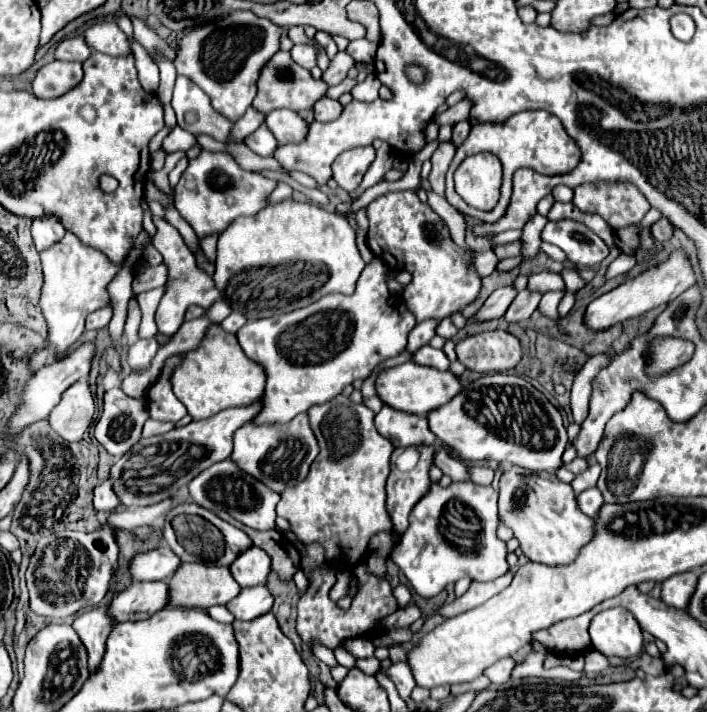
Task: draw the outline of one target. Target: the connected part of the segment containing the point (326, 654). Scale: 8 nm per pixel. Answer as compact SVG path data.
M313 640L311 642L311 650L313 650L313 654L321 660L321 662L325 662L325 664L329 664L331 668L333 666L337 666L337 660L335 660L335 656L333 656L333 650L331 648L325 648L321 642L317 642L317 640Z

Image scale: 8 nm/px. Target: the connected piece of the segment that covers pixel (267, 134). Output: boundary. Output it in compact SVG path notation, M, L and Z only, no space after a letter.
M261 124L243 142L245 142L245 146L249 146L259 156L273 156L275 150L277 150L277 146L279 146L279 142L275 140L275 136L271 134L271 130L265 124Z

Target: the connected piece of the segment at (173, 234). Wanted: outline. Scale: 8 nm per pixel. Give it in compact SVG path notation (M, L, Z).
M155 218L155 228L157 228L157 234L155 234L155 248L161 252L167 268L169 268L169 280L167 280L167 292L157 308L157 314L155 314L155 322L157 322L157 330L159 334L163 336L171 336L179 330L179 326L183 324L185 320L185 310L187 306L191 304L199 304L201 308L211 308L219 298L219 290L215 288L211 276L207 276L203 270L197 268L195 264L195 256L193 252L187 248L187 244L183 242L181 234L177 228L173 228L169 222L161 220L161 218Z

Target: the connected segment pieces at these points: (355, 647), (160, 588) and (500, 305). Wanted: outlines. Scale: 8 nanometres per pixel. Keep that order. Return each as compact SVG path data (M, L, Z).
M351 638L351 640L347 642L347 648L349 648L349 652L357 654L357 658L369 658L369 656L373 656L373 652L375 652L373 642L367 640L367 638Z
M137 582L123 590L109 606L109 614L117 622L145 620L169 604L167 582Z
M505 286L505 288L497 288L487 300L485 304L473 314L471 320L475 322L487 322L487 320L497 320L505 314L505 310L509 308L509 304L513 302L513 298L517 296L517 290L513 286Z

